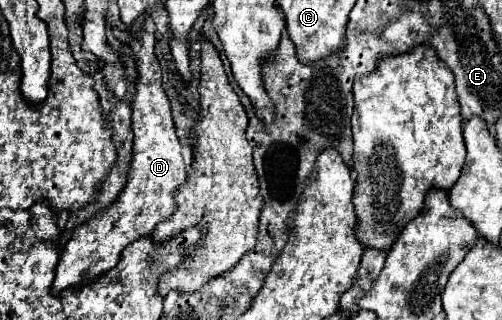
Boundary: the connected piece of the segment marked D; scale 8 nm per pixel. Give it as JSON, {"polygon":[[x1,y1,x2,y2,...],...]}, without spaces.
{"polygon":[[148,17,142,25,140,33,128,33,118,27,112,27,112,35,126,43,132,49,136,59,136,91,132,97,132,131,134,131,134,147,132,147,132,163,128,169,128,181,120,191,118,199,104,211,96,213,92,219,74,229,72,239,64,247,64,253,56,267,54,293,78,285,82,279,98,279,120,261,120,253,126,245,136,241,142,235,150,235,160,221,166,221,174,209,174,191,186,181,186,167,182,159,182,145,174,131,174,121,170,115,170,101,162,89,162,73,158,59,154,55,154,21]]}

